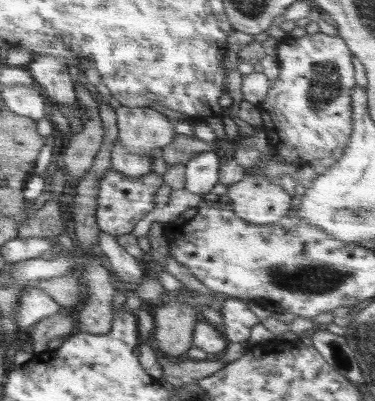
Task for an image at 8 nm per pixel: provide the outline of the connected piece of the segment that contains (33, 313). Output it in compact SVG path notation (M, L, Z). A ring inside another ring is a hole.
M34 285L26 286L24 293L20 295L20 303L16 309L16 324L20 324L22 331L28 332L33 329L34 325L58 311L57 300L48 295L41 288Z

